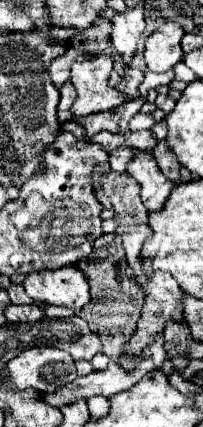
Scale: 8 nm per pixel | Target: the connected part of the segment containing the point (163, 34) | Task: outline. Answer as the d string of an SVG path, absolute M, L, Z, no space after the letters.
M174 21L162 23L146 39L146 49L144 49L146 67L150 71L162 73L172 69L172 65L176 65L178 61L182 61L182 49L180 49L182 35L184 35L184 29L178 23Z

